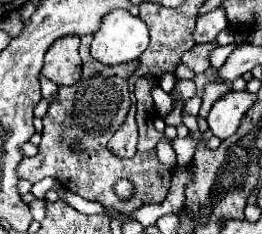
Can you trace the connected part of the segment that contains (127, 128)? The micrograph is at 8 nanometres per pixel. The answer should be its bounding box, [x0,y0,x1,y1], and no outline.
[109,91,137,157]

